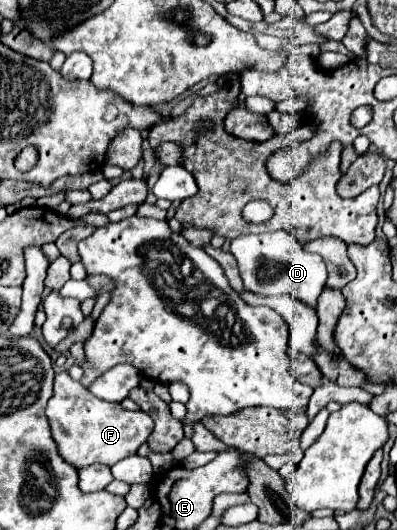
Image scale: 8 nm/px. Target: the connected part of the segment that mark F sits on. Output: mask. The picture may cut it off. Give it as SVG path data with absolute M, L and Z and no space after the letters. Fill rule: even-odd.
M68 372L56 374L54 396L48 400L46 416L50 420L52 436L62 458L76 468L90 464L114 466L122 458L134 456L154 430L154 420L142 410L124 410L120 404L96 398L80 382L72 380Z

